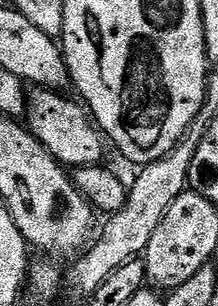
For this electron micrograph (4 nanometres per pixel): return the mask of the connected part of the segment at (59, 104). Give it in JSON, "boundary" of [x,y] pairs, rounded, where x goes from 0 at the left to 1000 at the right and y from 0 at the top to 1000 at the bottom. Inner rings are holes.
{"boundary":[[[216,284],[151,288],[119,330],[124,418],[202,471],[220,503],[298,546],[463,536],[482,523],[482,451],[431,405],[399,353],[362,327],[326,330],[294,310],[289,301]]]}

